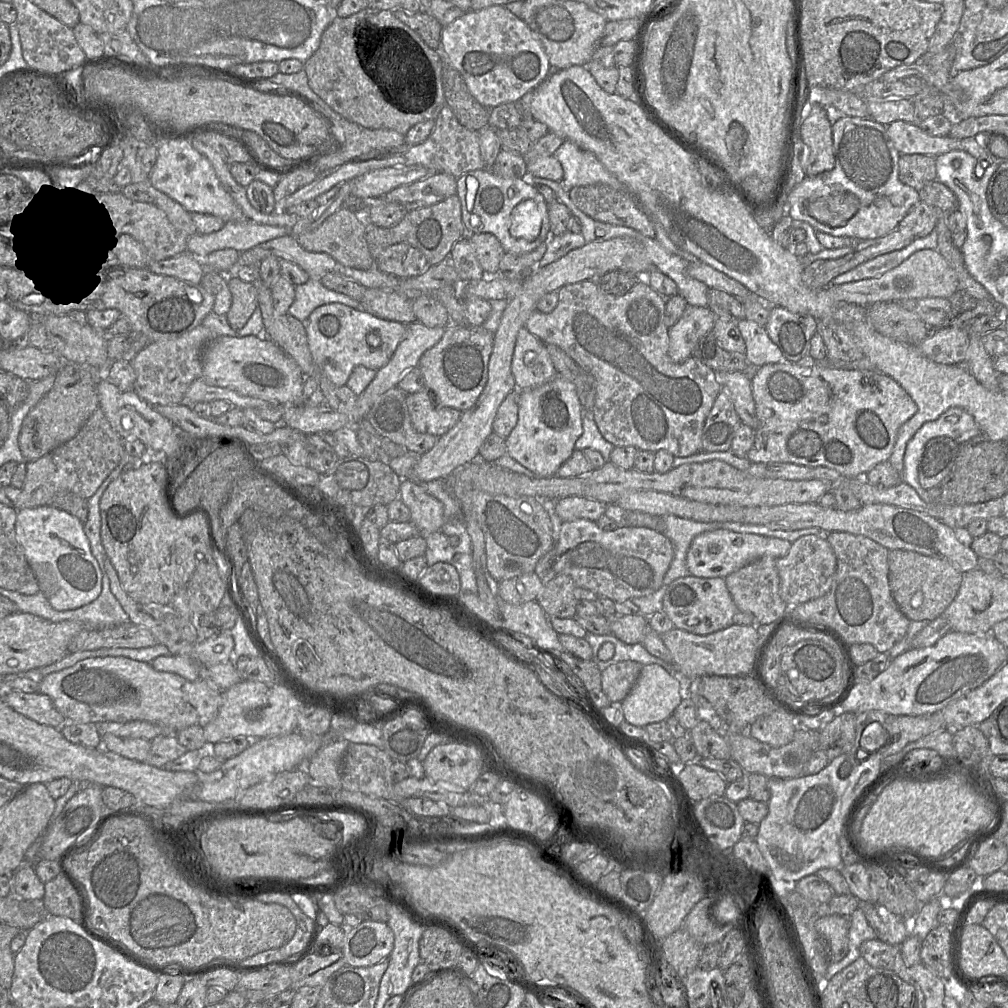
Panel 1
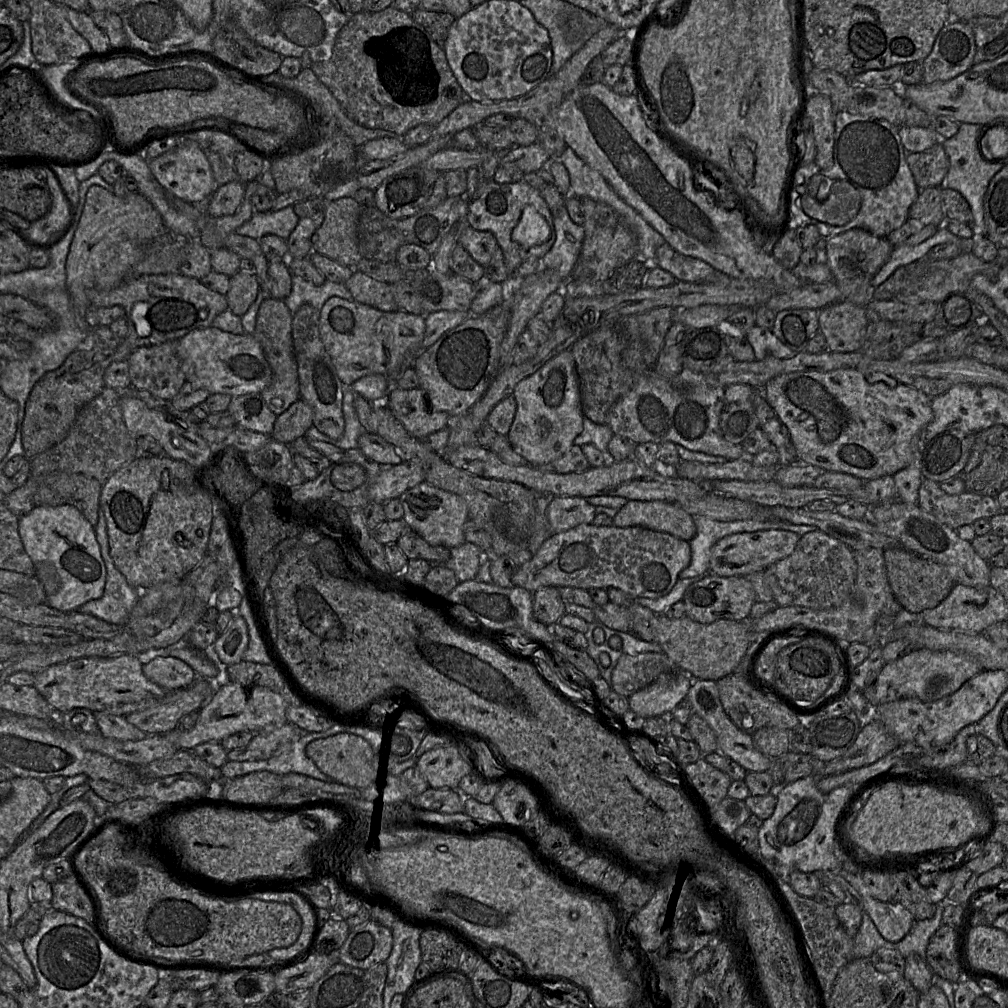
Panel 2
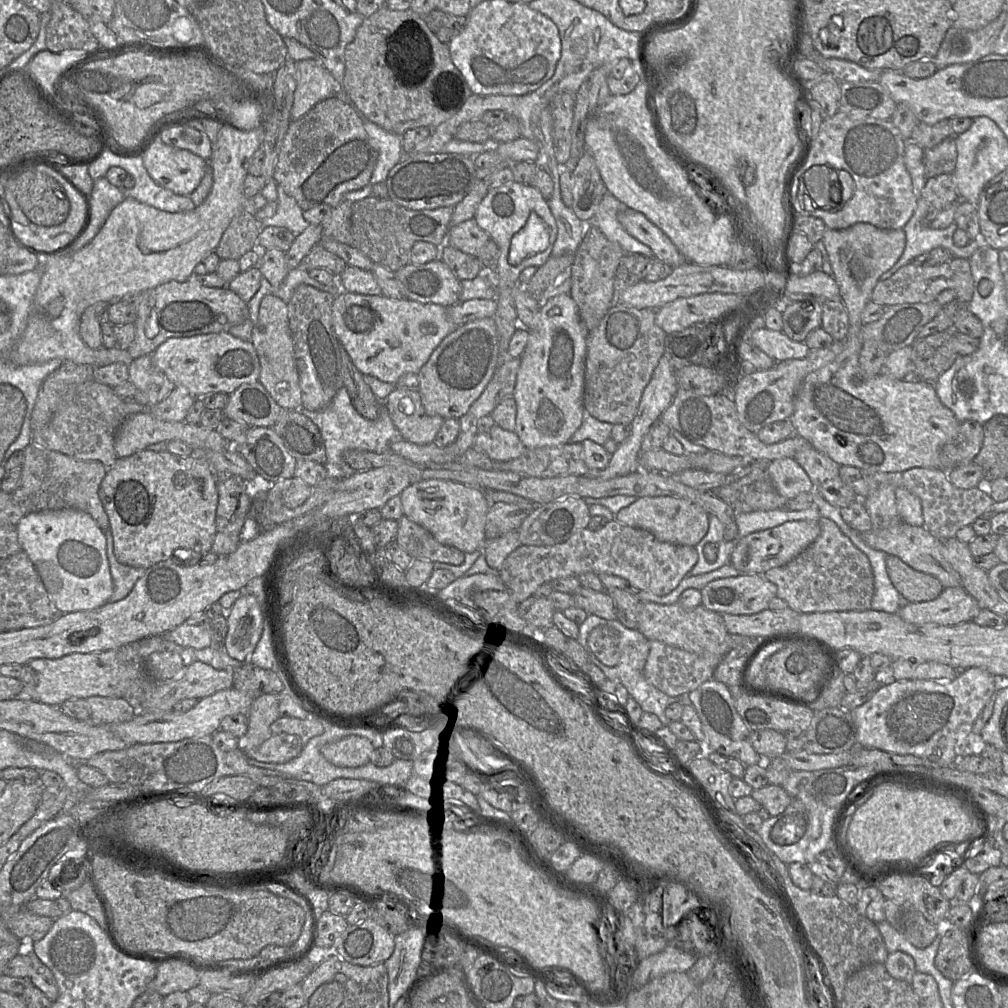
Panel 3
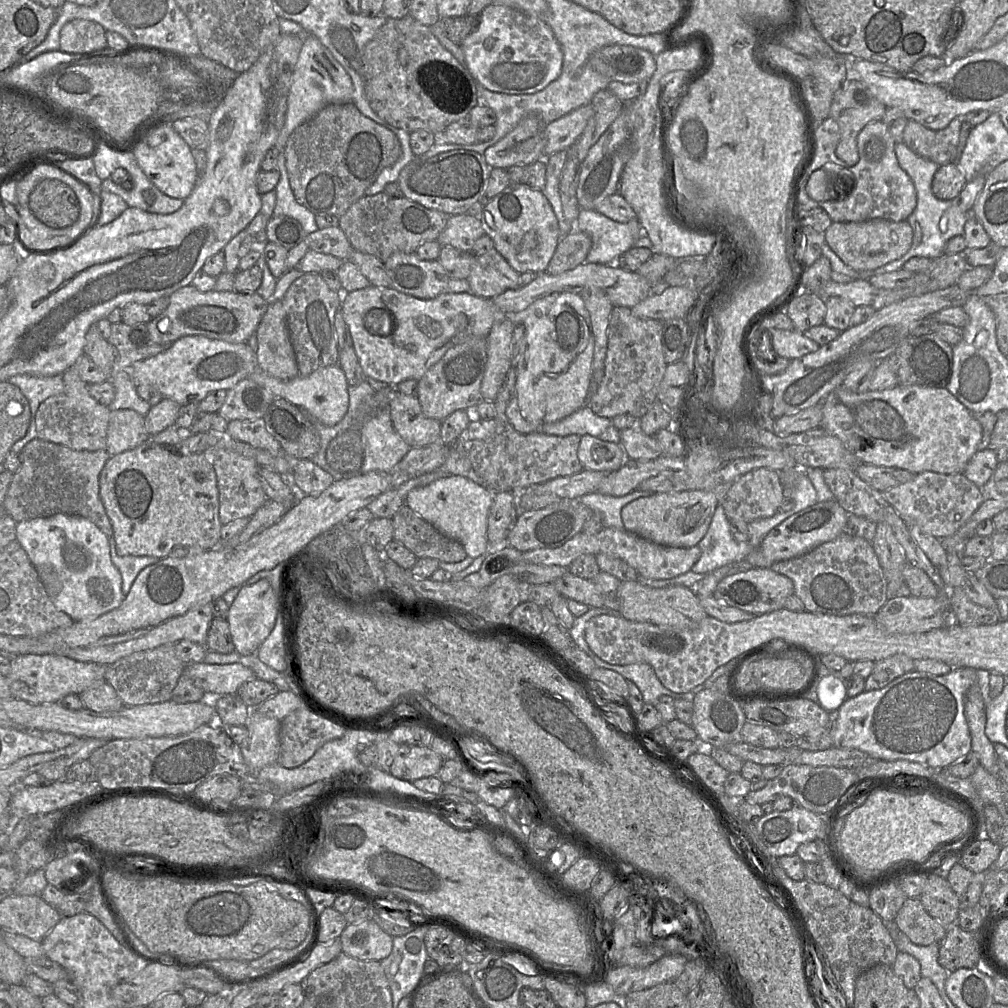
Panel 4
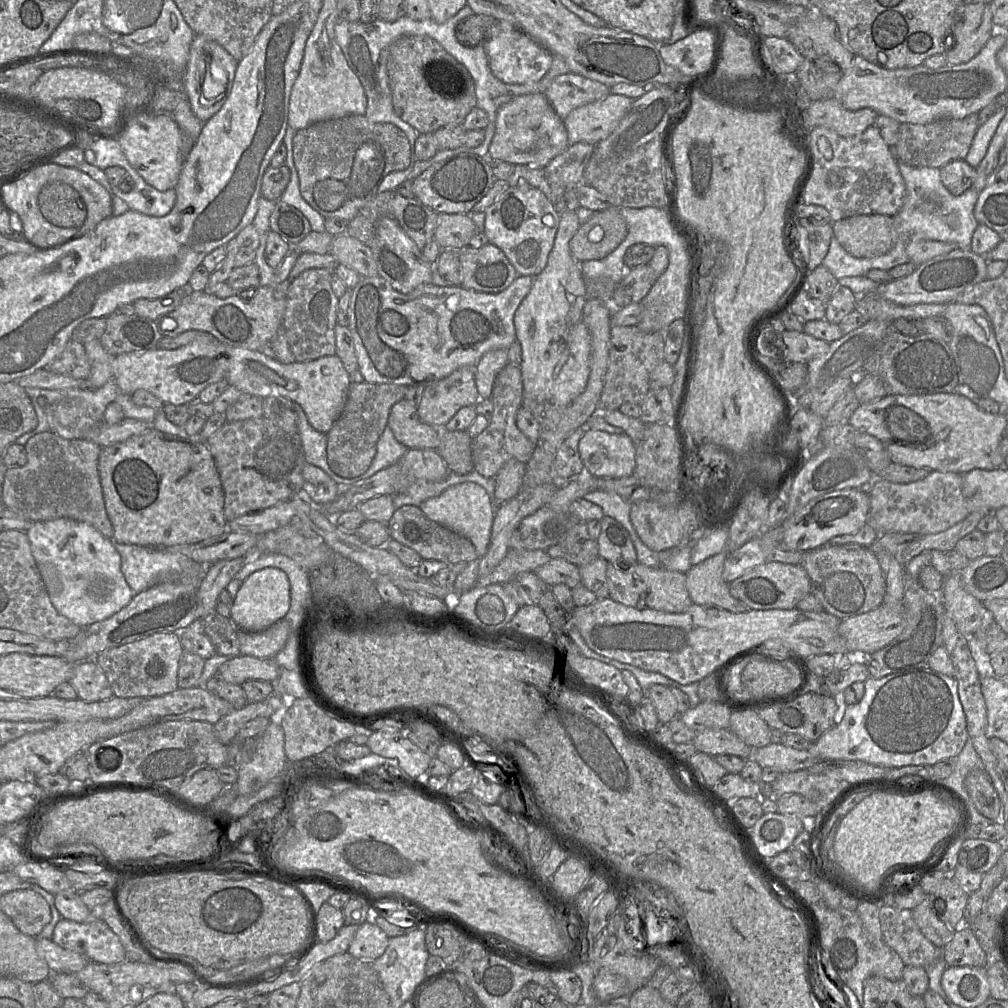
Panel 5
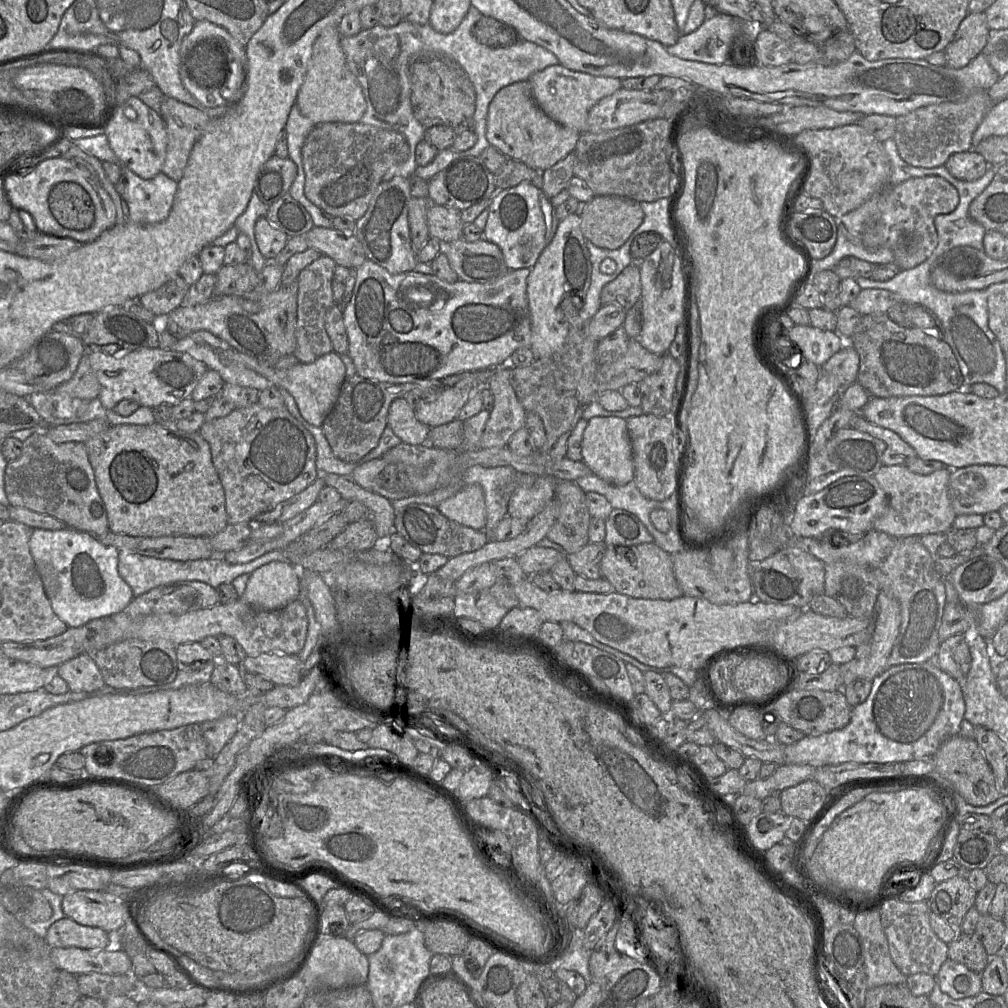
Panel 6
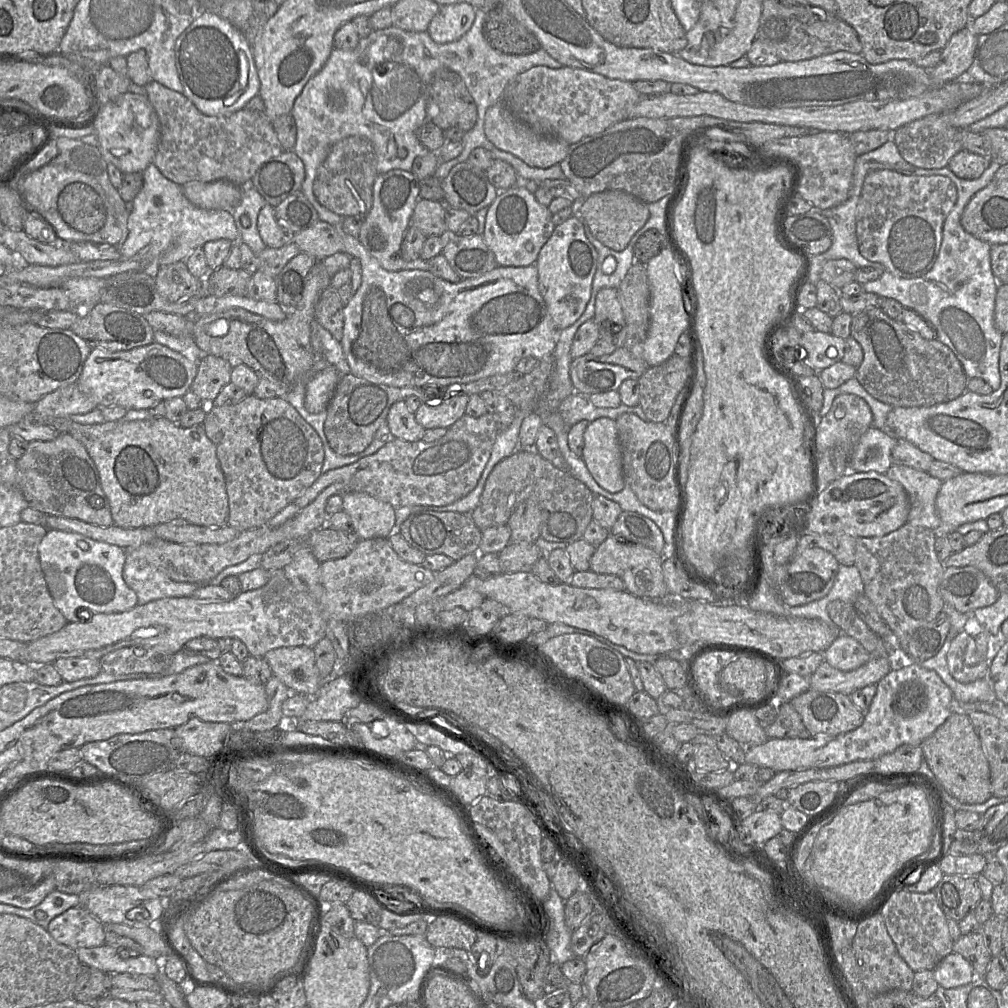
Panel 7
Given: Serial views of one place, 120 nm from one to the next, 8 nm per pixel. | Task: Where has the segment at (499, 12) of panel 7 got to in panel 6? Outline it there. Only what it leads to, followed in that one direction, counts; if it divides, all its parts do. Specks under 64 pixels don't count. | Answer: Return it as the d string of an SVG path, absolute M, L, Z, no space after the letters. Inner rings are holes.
M487 16L477 21L472 34L479 43L490 48L507 47L521 40L512 26Z

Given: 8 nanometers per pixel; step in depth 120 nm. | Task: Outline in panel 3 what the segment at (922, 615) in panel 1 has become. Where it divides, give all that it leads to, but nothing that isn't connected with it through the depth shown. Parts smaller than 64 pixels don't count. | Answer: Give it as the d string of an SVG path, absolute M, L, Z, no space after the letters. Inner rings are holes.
M886 555L885 561L892 584L908 602L934 600L944 589L938 579L912 568L897 556Z

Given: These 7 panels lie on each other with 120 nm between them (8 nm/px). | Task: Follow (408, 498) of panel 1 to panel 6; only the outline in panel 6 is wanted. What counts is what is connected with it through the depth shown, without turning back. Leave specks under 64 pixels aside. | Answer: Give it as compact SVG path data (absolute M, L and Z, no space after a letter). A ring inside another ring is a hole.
M479 484L462 488L452 497L437 506L438 511L448 519L474 530L484 530L486 508L484 492Z

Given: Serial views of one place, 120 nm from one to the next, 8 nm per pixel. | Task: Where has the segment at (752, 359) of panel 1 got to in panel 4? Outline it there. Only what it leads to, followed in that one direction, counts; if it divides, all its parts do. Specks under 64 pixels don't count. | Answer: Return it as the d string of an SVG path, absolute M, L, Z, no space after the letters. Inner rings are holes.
M770 328L763 332L770 334L772 351L779 357L789 360L800 358L806 354L815 352L820 345L795 330L788 331L778 328Z

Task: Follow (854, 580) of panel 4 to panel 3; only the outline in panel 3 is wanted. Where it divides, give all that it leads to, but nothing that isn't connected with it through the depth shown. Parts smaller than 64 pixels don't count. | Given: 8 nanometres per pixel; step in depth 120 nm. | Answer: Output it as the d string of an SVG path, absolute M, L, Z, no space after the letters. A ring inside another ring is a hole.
M820 517L817 521L820 526L818 537L790 562L765 571L763 576L777 586L776 597L784 600L788 608L798 613L871 610L874 575L869 558L832 520Z

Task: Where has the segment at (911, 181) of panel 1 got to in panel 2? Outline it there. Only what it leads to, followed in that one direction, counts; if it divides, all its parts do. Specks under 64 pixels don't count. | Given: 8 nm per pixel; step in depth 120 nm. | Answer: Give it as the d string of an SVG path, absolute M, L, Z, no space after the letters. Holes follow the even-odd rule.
M942 140L924 152L908 153L906 161L920 190L943 186L950 162Z

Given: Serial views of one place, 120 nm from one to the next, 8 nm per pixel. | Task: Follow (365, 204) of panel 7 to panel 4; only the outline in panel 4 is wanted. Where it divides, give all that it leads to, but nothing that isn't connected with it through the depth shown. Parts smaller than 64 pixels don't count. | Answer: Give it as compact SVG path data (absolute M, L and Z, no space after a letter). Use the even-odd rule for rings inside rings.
M346 102L324 106L295 128L284 154L296 201L315 215L340 217L365 195L384 169L398 161L402 147L392 130L362 114L353 102Z

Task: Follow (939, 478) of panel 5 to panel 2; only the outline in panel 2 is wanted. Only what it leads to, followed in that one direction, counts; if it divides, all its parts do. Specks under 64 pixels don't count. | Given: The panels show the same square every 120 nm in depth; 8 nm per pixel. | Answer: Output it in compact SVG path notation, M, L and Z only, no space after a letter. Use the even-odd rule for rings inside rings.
M923 475L918 505L953 529L971 525L980 518L990 519L1000 511L995 497L968 491L949 495L940 488L939 483L924 478Z

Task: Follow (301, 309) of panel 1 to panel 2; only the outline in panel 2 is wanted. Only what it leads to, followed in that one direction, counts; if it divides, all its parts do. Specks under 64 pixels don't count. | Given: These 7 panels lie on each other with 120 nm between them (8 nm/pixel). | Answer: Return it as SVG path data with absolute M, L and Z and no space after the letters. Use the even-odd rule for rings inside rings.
M292 276L291 293L284 299L291 313L295 313L303 304L321 309L331 297L353 300L351 293L342 283L326 280L322 285L314 285L299 276Z

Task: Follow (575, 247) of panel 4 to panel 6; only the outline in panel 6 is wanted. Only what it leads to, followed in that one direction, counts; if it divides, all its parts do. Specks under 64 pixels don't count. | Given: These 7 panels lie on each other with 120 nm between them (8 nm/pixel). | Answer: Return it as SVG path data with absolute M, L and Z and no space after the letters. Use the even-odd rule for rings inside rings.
M595 196L580 215L586 240L616 250L642 224L644 212L637 201L619 196Z

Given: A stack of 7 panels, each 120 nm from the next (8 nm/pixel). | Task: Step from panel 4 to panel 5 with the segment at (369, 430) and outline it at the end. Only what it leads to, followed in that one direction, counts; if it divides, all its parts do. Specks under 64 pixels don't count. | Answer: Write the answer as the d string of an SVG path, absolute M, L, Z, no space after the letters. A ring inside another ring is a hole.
M387 425L378 440L376 454L370 466L364 473L360 474L359 477L348 477L349 485L367 479L378 471L397 463L408 450L405 445L395 438L391 427Z

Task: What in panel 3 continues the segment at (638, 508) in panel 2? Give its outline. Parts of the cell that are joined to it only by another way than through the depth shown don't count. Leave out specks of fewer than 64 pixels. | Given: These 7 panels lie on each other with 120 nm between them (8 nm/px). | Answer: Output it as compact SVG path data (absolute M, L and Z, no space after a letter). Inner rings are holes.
M671 496L640 497L622 508L614 520L622 525L646 530L660 541L693 547L706 535L709 527L709 514L705 510L686 499Z

